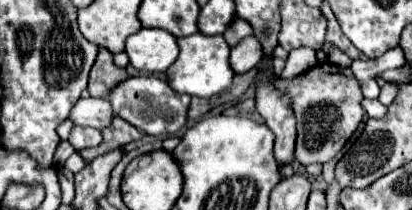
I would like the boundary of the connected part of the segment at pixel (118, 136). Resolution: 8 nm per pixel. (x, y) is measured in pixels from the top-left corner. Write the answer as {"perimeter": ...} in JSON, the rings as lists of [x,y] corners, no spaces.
{"perimeter":[[[115,117],[113,123],[109,127],[105,127],[101,133],[103,133],[103,141],[97,147],[77,151],[85,161],[93,161],[99,155],[105,155],[105,153],[115,151],[115,149],[123,149],[125,145],[141,139],[141,131],[133,129],[133,125],[129,125],[121,117]]]}

